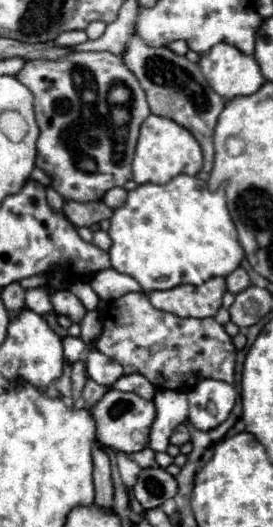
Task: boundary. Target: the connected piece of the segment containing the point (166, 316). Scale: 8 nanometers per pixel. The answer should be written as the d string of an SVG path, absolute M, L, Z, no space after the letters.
M130 292L114 302L110 302L102 310L102 324L104 330L100 338L94 342L94 348L100 350L104 356L122 364L124 374L144 374L156 388L160 390L190 390L204 378L234 382L234 366L236 366L236 348L232 338L226 334L224 326L220 326L214 318L180 318L170 312L162 312L154 308L146 294Z

